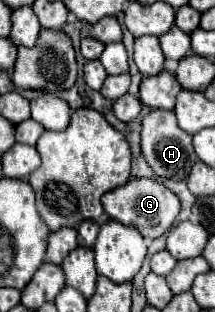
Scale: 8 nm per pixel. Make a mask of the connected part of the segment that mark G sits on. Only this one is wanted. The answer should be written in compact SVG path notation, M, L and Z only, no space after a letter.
M130 178L124 186L106 192L102 196L102 206L108 218L126 226L134 226L148 240L166 234L180 212L178 196L174 196L174 192L170 192L164 184L156 182L154 178Z

